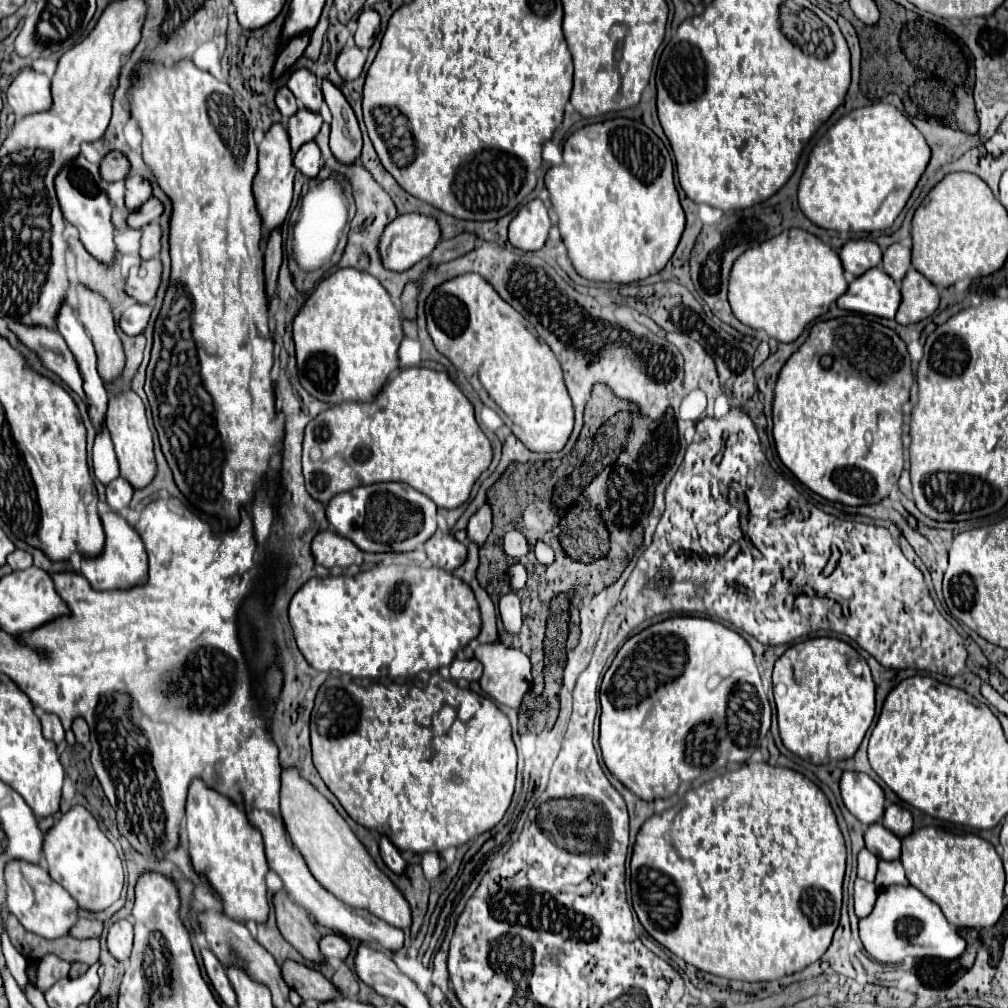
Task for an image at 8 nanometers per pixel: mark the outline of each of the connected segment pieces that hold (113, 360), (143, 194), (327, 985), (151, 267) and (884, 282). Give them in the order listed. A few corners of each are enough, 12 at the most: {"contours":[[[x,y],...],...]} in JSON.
{"contours":[[[78,286],[80,322],[98,354],[104,384],[122,376],[126,356],[110,304]],[[126,178],[126,206],[136,210],[152,198],[152,184],[144,178]],[[286,960],[282,976],[304,1002],[330,1002],[340,990],[318,970]],[[162,262],[130,268],[126,292],[140,304],[156,298]],[[880,268],[848,284],[836,306],[894,318],[898,284]]]}

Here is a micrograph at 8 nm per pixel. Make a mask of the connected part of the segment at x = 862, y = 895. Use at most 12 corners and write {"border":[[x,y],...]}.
{"border":[[858,878],[854,884],[854,912],[864,918],[876,898],[876,884]]}

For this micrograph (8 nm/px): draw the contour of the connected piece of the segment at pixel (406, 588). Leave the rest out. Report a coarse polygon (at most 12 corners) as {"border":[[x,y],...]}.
{"border":[[440,568],[310,578],[292,598],[318,672],[406,678],[480,632]]}

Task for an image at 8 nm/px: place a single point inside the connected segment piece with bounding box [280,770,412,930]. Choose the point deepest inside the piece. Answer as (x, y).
(338, 861)

